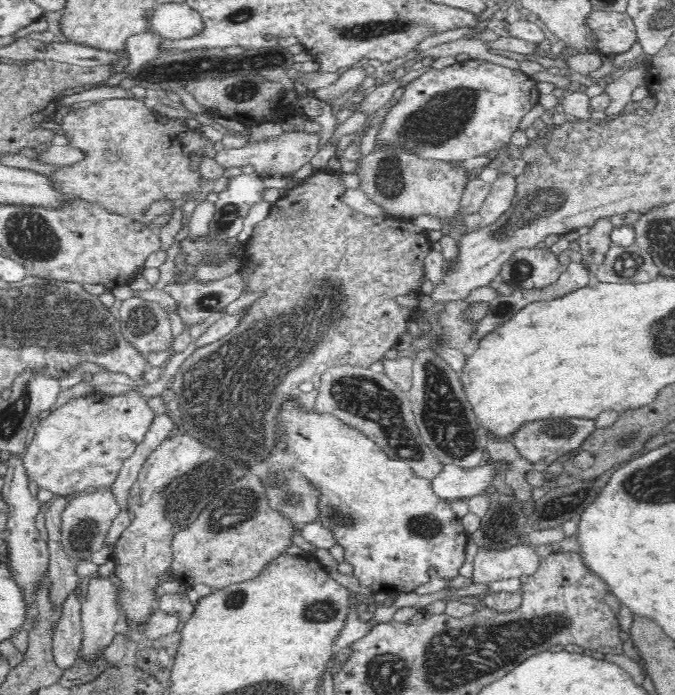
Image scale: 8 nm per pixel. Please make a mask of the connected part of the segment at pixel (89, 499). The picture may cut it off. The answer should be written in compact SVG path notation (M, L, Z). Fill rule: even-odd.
M109 488L86 490L74 494L61 513L62 551L74 562L90 559L90 555L97 553L103 547L112 520L117 515L118 504Z

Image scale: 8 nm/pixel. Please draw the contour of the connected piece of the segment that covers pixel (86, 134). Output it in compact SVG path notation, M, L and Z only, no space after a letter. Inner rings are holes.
M134 93L94 102L92 108L69 111L62 119L60 131L67 135L68 143L84 150L86 158L73 165L59 166L52 177L68 194L74 192L82 201L99 205L110 213L138 221L140 212L149 209L154 200L173 202L184 198L183 202L192 199L197 205L207 200L208 193L224 188L223 181L202 180L199 169L190 169L191 155L201 151L200 158L204 155L212 158L218 145L205 137L201 128L188 129L183 121L142 110L142 100Z

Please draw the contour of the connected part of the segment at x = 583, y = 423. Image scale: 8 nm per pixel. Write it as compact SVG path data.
M562 417L557 420L540 420L524 424L512 436L514 445L522 456L530 462L544 468L560 456L570 452L594 428L594 419L590 417Z

